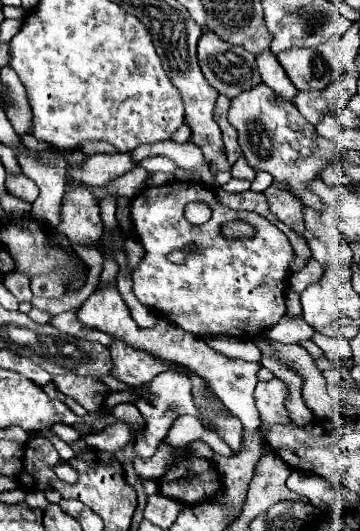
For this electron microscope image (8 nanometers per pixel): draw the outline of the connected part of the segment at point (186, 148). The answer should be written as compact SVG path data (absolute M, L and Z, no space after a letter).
M166 139L160 143L152 143L152 145L140 145L132 151L132 159L136 159L136 163L142 161L144 157L152 157L152 155L170 157L174 163L178 163L178 167L194 167L194 171L196 171L194 181L200 181L206 185L214 183L212 171L204 167L204 155L202 155L200 147L196 147L196 143L192 143L192 141L176 143L172 139Z

